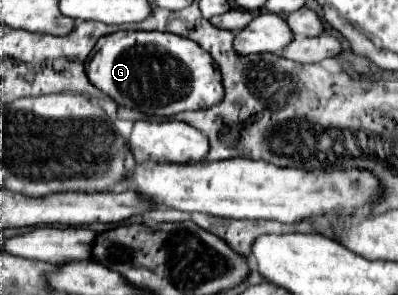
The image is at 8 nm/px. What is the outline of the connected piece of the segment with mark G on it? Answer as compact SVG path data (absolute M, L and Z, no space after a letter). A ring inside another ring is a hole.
M117 31L113 35L105 35L97 41L93 53L89 55L87 63L87 77L89 81L113 97L123 107L135 107L137 111L149 117L171 117L181 111L197 111L207 109L221 103L223 85L221 85L221 71L217 69L213 57L203 51L195 41L181 39L173 33L161 31Z

